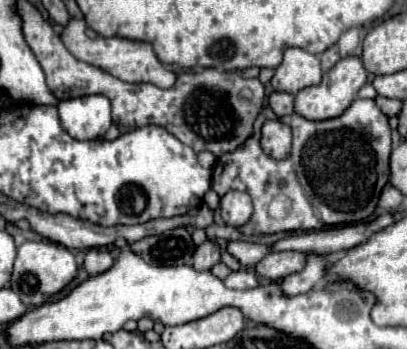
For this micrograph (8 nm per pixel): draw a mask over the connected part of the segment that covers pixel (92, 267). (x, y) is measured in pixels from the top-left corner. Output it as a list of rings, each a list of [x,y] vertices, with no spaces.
[[[91,248],[85,252],[85,258],[83,258],[83,268],[89,276],[95,276],[95,274],[101,274],[105,272],[109,266],[113,264],[113,258],[107,250],[101,250],[101,248]]]

